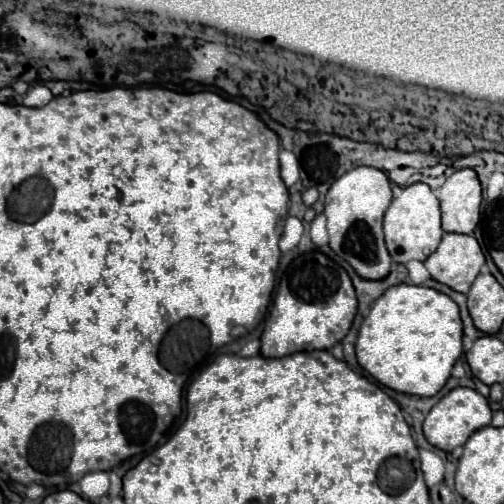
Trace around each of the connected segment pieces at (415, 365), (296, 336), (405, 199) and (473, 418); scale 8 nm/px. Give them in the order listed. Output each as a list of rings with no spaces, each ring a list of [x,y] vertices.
[[[410,284],[392,286],[374,302],[356,340],[358,364],[380,384],[412,396],[436,396],[460,354],[462,320],[456,302],[432,288]]]
[[[316,250],[302,254],[292,260],[284,276],[280,278],[260,338],[260,354],[264,358],[282,358],[296,352],[330,350],[348,334],[354,316],[356,294],[346,270]]]
[[[412,184],[402,190],[398,198],[392,200],[384,214],[384,238],[388,252],[394,262],[404,264],[408,260],[420,260],[424,262],[432,252],[436,252],[442,228],[440,228],[440,206],[436,194],[430,190],[428,184]]]
[[[454,388],[428,412],[424,420],[424,436],[432,446],[444,452],[452,452],[456,446],[464,446],[464,442],[478,428],[490,426],[490,420],[492,420],[492,412],[490,412],[488,400],[480,392],[472,388]]]

